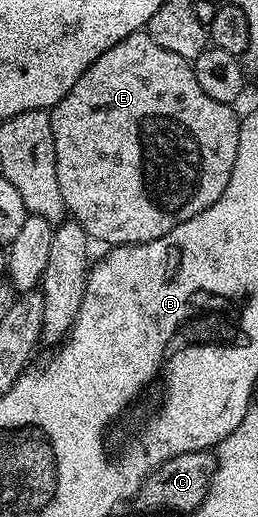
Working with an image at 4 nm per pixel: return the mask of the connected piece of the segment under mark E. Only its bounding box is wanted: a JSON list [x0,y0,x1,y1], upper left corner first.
[51,30,240,245]

